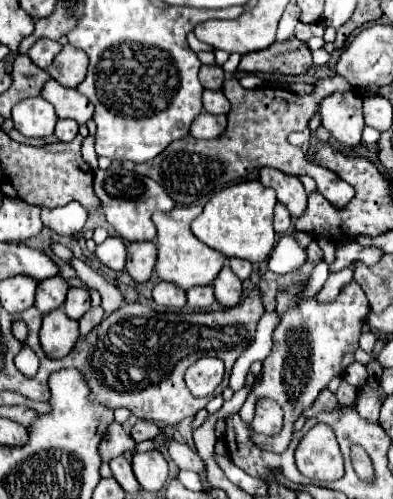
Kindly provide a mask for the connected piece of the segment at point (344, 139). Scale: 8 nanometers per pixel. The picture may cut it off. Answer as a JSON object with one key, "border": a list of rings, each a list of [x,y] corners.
{"border":[[[349,90],[347,94],[331,94],[321,102],[319,114],[323,128],[345,148],[355,148],[361,142],[363,130],[363,98],[359,92]]]}

